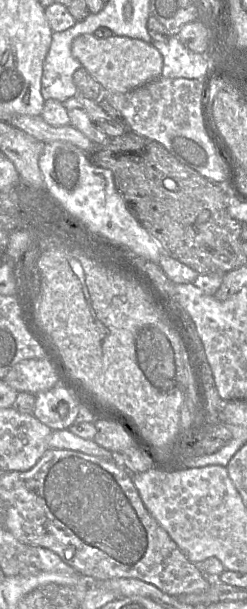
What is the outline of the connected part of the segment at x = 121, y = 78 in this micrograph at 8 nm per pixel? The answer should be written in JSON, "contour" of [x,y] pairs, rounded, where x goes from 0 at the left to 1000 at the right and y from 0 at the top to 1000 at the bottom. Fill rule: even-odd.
{"contour":[[[332,56],[287,74],[287,87],[409,138],[421,151],[506,153],[652,126],[656,89],[611,72],[555,62],[470,59],[393,62],[381,56]]]}

